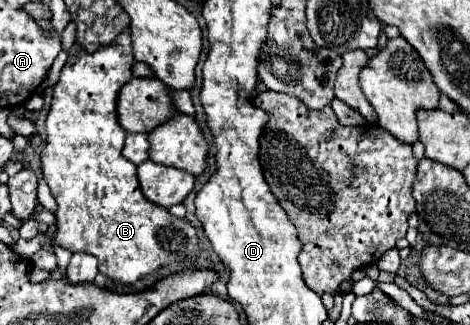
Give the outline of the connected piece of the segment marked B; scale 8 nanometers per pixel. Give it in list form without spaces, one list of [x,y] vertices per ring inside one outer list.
[[[128,27],[110,45],[100,47],[94,53],[78,51],[70,55],[62,67],[60,81],[54,87],[54,97],[46,119],[46,147],[40,153],[44,181],[58,203],[56,243],[72,253],[84,251],[94,255],[98,259],[98,271],[122,283],[136,283],[140,277],[150,275],[160,267],[178,263],[178,255],[168,251],[166,245],[184,243],[186,235],[196,233],[186,219],[176,219],[174,215],[168,215],[168,209],[156,207],[144,199],[136,177],[136,165],[128,163],[128,159],[122,155],[126,131],[118,123],[116,101],[120,89],[132,79],[132,65],[134,59]]]

